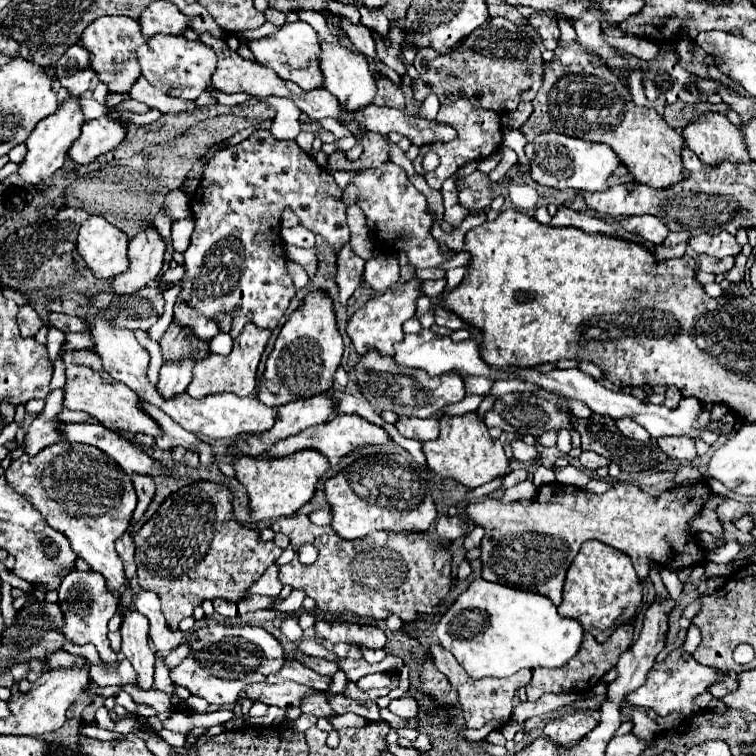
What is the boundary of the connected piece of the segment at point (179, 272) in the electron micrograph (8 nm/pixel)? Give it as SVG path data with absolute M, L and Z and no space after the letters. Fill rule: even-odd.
M178 265L175 268L169 268L167 271L165 271L161 275L160 281L178 283L183 278L184 273L185 269L183 268L183 266Z

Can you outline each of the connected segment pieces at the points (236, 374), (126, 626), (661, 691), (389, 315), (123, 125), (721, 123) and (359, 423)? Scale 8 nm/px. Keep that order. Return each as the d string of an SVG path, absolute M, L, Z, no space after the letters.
M251 322L245 324L245 328L241 330L241 334L235 338L233 342L233 350L229 356L221 356L221 354L207 354L205 358L201 358L201 362L195 364L193 368L193 380L187 388L187 394L193 398L205 398L209 394L217 394L217 392L233 392L237 396L249 396L255 392L257 386L257 364L261 360L261 354L265 350L265 344L271 338L271 330L261 330L259 326L253 326Z
M129 610L129 614L125 614L121 622L121 636L123 636L121 650L137 670L139 688L151 690L155 654L149 648L149 620L141 612Z
M683 648L673 650L663 662L657 662L653 666L653 670L647 674L647 682L637 688L635 692L631 692L625 700L633 706L645 706L645 708L653 708L659 716L667 716L669 712L677 712L683 716L689 714L697 714L697 710L701 710L695 700L697 696L701 696L703 692L709 692L709 688L717 682L723 682L727 674L717 672L711 666L703 666L699 664L689 652L685 652Z
M413 278L409 282L403 282L395 290L387 290L383 294L377 294L375 298L371 298L363 308L359 308L351 316L351 320L347 324L347 334L353 340L353 344L355 344L355 348L357 348L359 354L365 354L365 348L367 346L373 346L381 354L393 356L393 346L397 342L401 342L401 338L405 336L403 324L409 318L415 316L415 304L417 304L419 296L423 294L421 292L421 284L423 284L423 280L419 280L419 278Z
M109 116L85 122L81 128L81 136L69 148L69 156L77 164L93 162L97 156L115 150L125 140L127 126L127 120L111 120Z
M703 114L683 128L687 146L709 166L719 162L753 162L743 140L743 132L733 126L723 114Z
M337 414L337 418L333 418L333 422L323 422L321 426L311 426L309 430L303 430L301 434L295 434L295 436L289 436L289 438L277 442L269 452L265 452L265 456L281 458L281 456L293 454L303 448L317 448L321 454L325 454L329 458L331 464L339 464L343 456L347 456L363 446L383 446L387 442L393 442L393 438L385 432L385 428L381 428L357 414Z

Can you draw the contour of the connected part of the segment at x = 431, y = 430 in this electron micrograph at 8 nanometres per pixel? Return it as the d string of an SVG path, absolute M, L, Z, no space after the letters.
M399 416L395 428L401 436L411 440L435 440L439 436L439 422L437 418L417 418L417 416Z

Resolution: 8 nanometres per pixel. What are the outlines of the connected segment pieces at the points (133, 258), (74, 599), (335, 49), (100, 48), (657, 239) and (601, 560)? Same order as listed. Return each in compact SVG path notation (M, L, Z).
M153 224L141 228L137 236L129 240L129 268L115 276L113 292L115 294L135 294L161 274L163 256L167 244Z
M95 570L69 572L59 586L59 604L61 610L65 612L65 626L61 628L61 632L75 644L87 644L87 642L95 644L105 664L117 662L117 654L111 650L107 640L107 622L117 612L117 600L105 588L105 578L101 578L101 574L97 574Z
M321 42L321 70L325 76L325 88L337 98L337 102L341 102L341 110L349 110L349 112L357 112L363 110L363 106L369 106L373 102L373 96L377 92L373 74L369 72L367 60L353 54L351 50L343 48L343 46L333 46L327 42Z
M125 16L97 18L97 22L85 28L81 40L83 40L83 46L91 52L93 70L99 74L99 80L105 82L111 92L127 94L133 82L141 74L141 68L137 62L137 48L145 42L145 38L141 36L139 22L133 18L125 18Z
M633 216L620 222L620 225L632 234L645 238L653 244L662 244L670 231L659 218L653 216Z
M597 540L585 542L567 570L559 614L579 620L585 632L593 634L599 640L605 632L613 630L623 622L629 622L635 616L639 604L641 604L641 582L633 570L629 556Z

